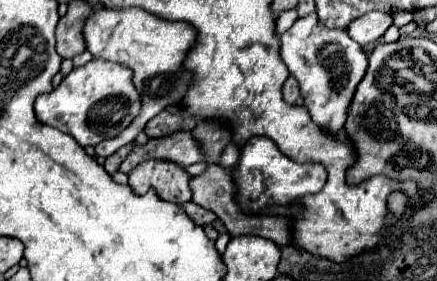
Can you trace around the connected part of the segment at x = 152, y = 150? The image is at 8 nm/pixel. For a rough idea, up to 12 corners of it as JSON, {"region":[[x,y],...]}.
{"region":[[172,133],[136,147],[120,171],[146,159],[180,167],[204,161],[192,133]]}

